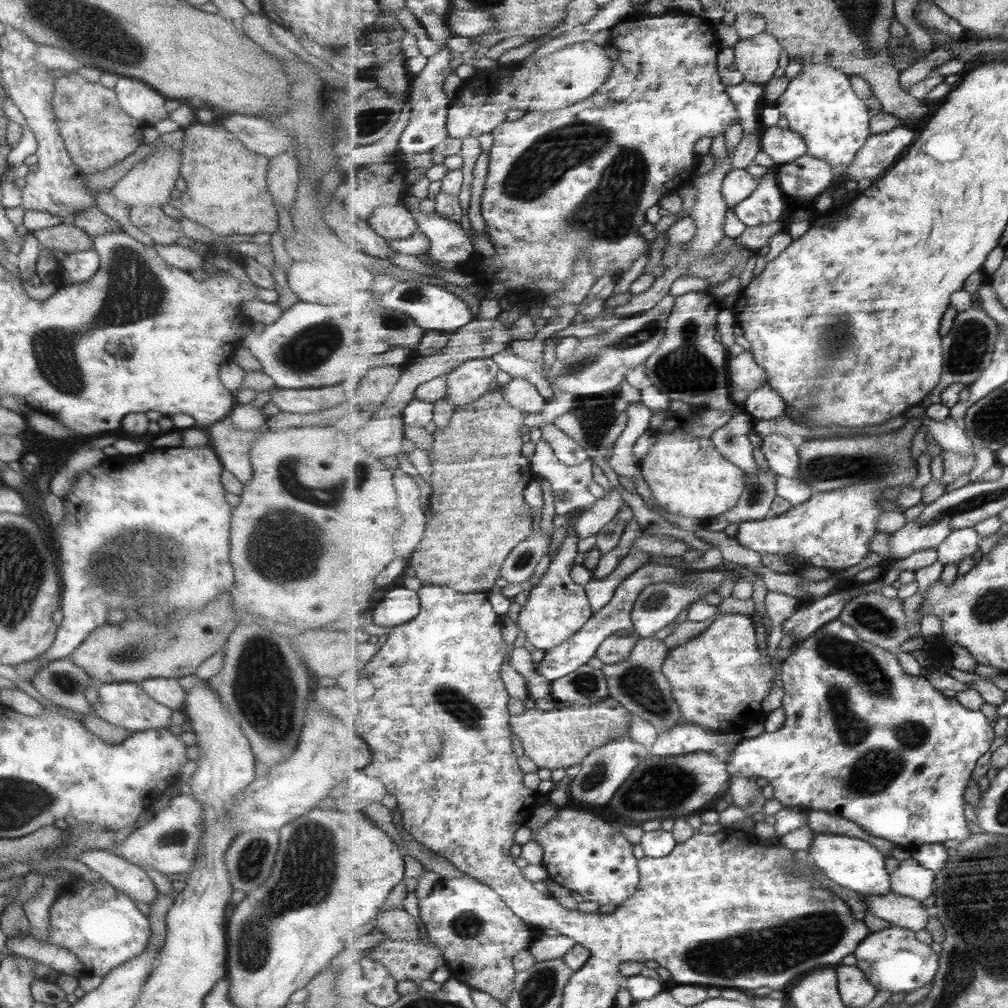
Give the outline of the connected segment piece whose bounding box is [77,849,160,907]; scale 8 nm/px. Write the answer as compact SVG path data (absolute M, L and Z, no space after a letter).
M87 850L81 852L77 859L94 872L98 872L101 878L112 886L125 892L134 902L142 902L152 907L155 898L160 894L144 869L113 851Z

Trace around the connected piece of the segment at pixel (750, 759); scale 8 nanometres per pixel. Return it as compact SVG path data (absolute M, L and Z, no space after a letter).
M834 620L826 624L814 634L809 640L800 643L796 652L783 664L784 709L787 710L787 725L778 732L765 731L762 735L744 738L737 746L737 750L727 757L730 769L735 777L766 778L775 789L775 797L786 807L801 806L811 811L826 811L843 816L861 824L869 833L882 837L906 849L919 848L923 844L944 844L948 840L966 842L973 833L970 831L970 821L967 817L966 790L974 778L974 770L982 756L990 752L996 732L991 725L989 716L981 710L970 710L964 707L956 697L948 697L944 691L936 688L926 674L918 676L910 675L902 666L896 652L876 646L876 643L866 642L860 638L856 628Z

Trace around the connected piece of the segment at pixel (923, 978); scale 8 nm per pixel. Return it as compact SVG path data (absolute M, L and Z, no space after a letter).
M896 925L886 927L881 931L872 933L855 952L858 966L867 972L867 977L879 988L880 991L889 990L897 994L907 994L913 990L920 990L926 984L930 984L939 974L941 969L941 955L937 954L932 946L918 940L918 934L912 929L902 928Z

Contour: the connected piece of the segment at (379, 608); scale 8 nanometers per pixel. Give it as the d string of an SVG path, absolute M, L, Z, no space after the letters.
M404 586L392 589L379 604L374 606L373 618L378 627L394 629L412 620L422 612L418 592Z

